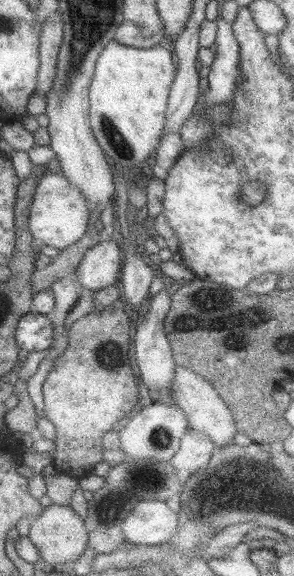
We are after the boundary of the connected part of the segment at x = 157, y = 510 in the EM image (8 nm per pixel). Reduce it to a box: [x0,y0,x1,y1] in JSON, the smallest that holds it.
[122,500,181,545]

